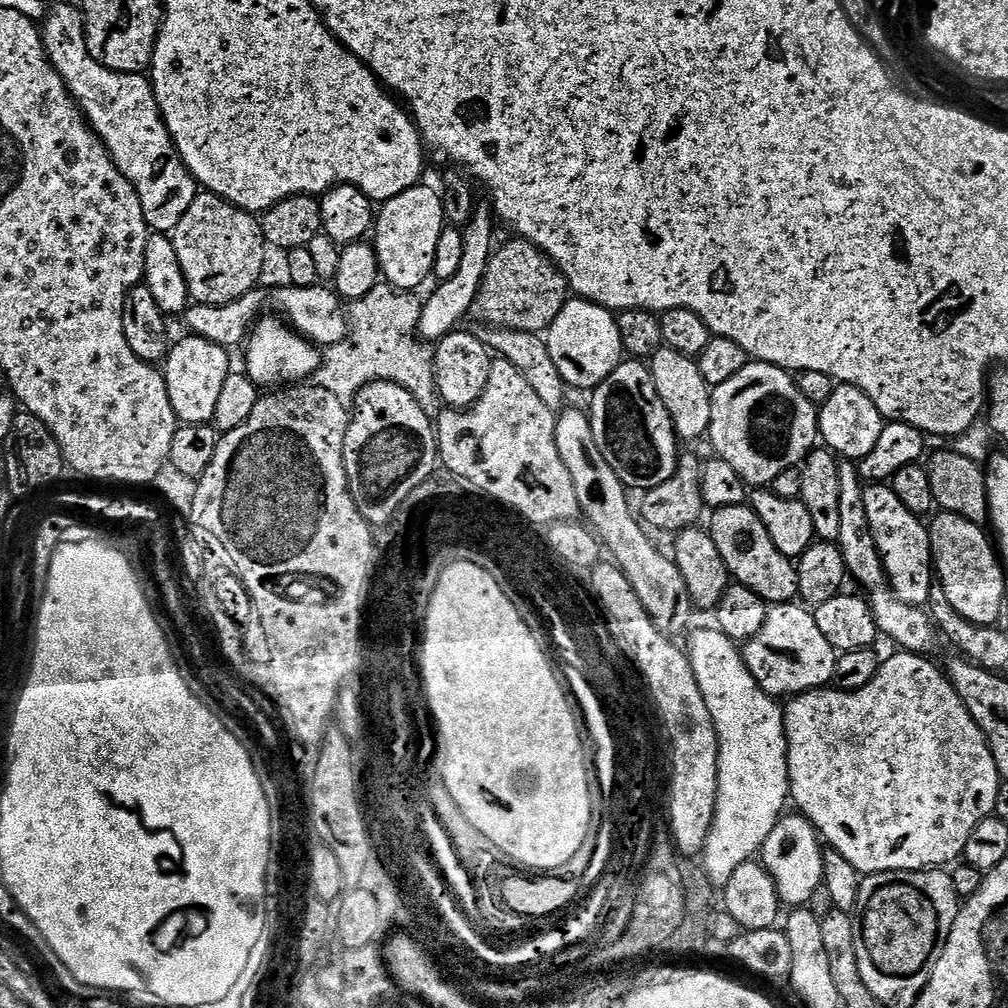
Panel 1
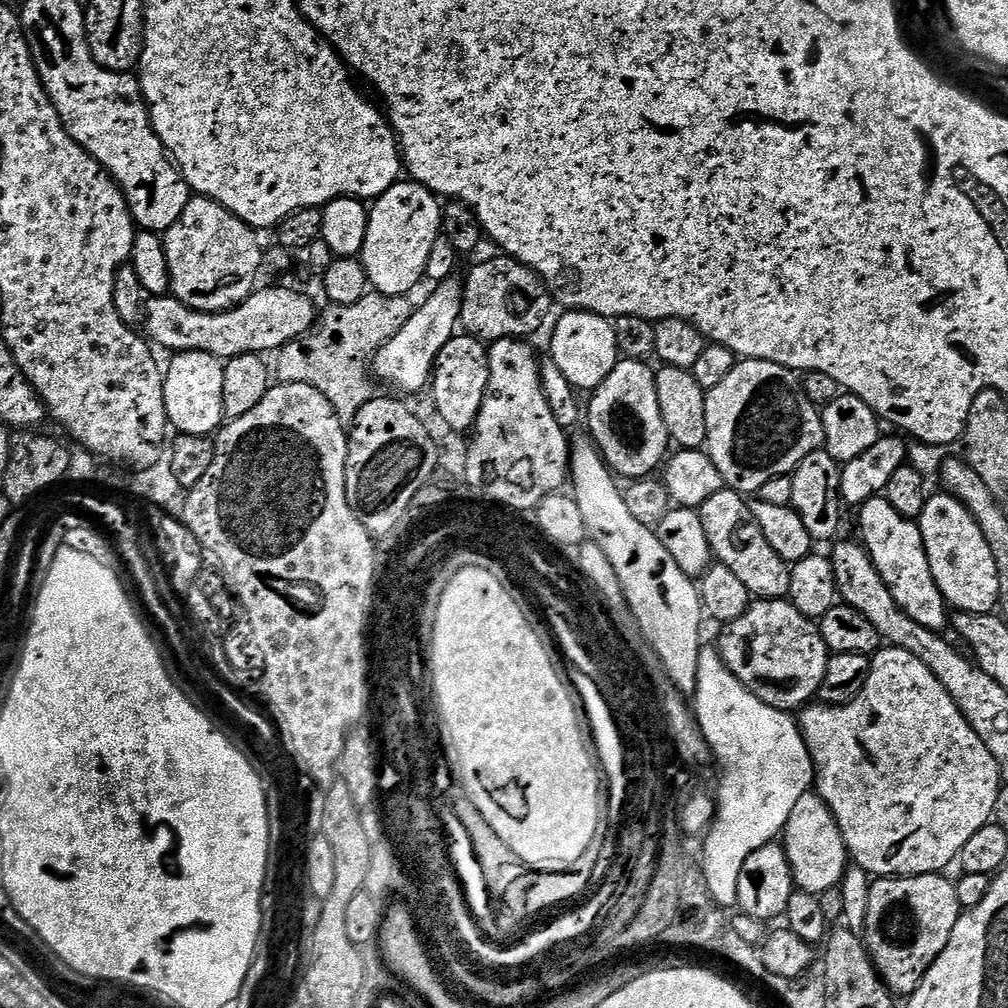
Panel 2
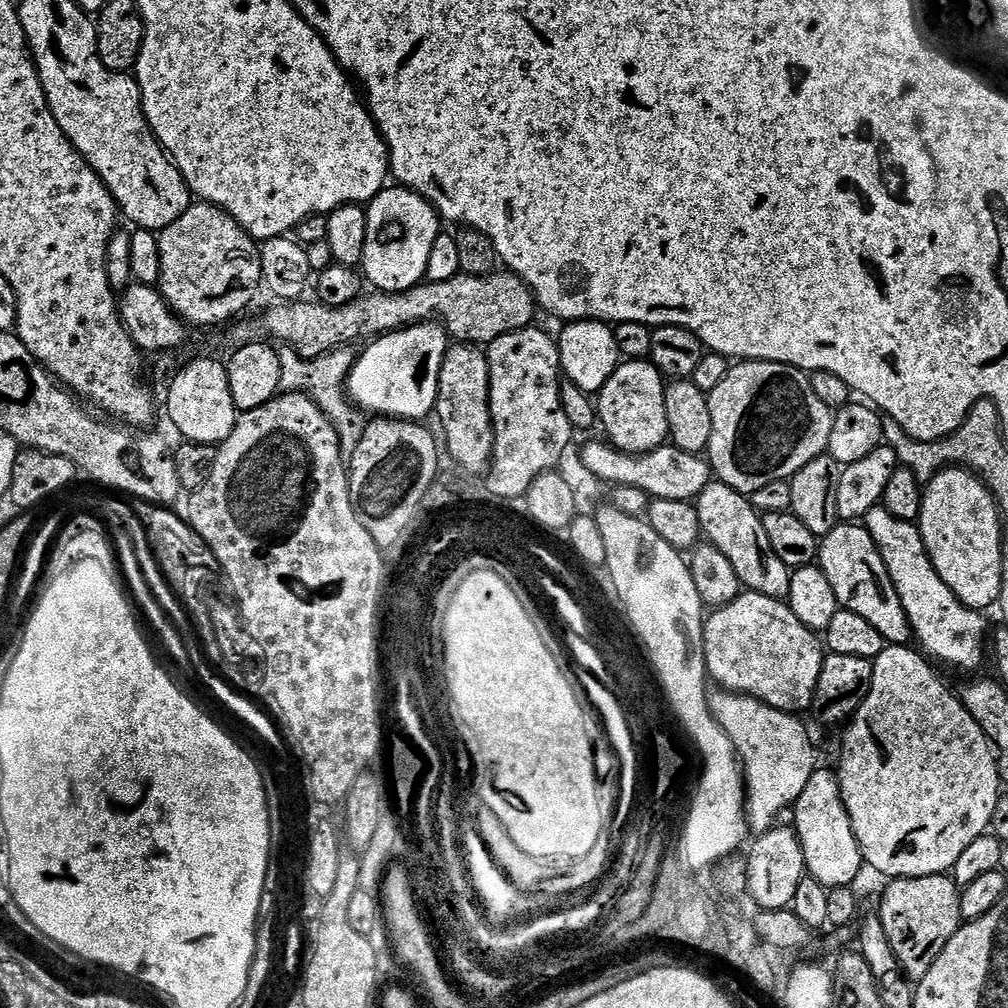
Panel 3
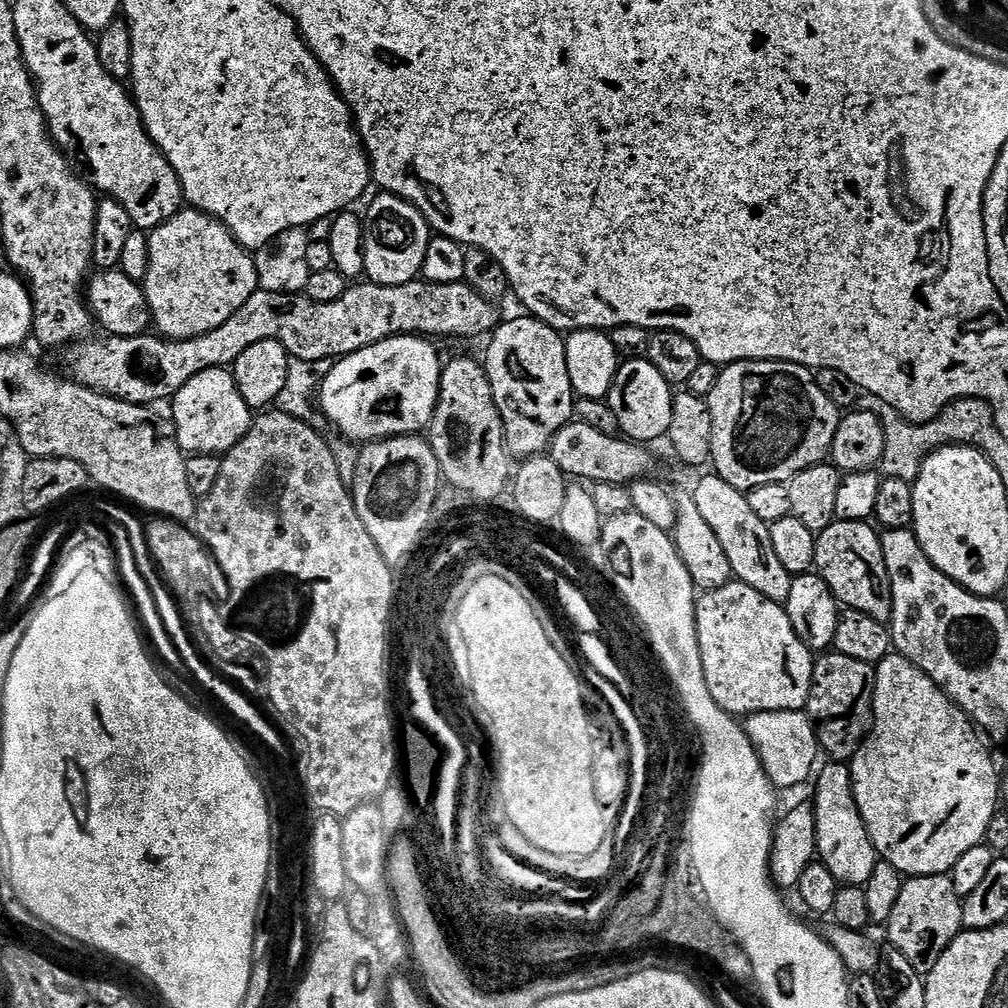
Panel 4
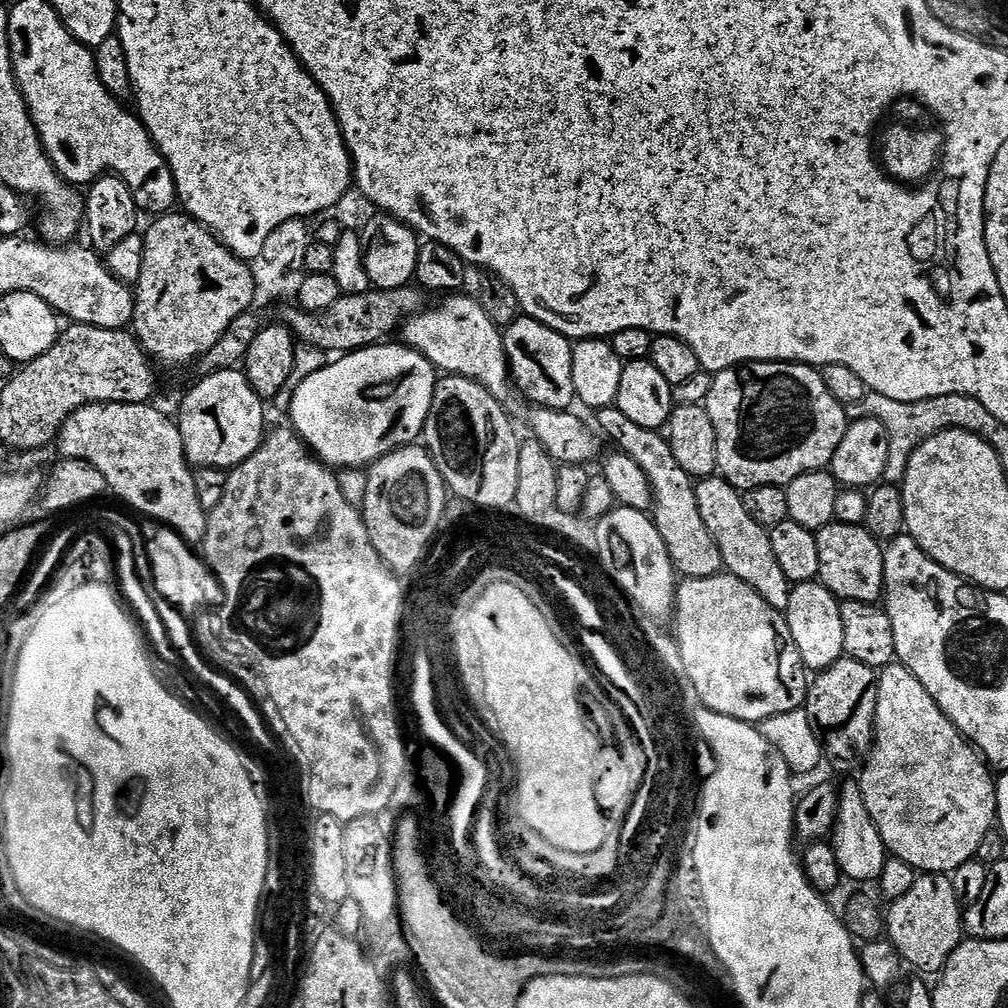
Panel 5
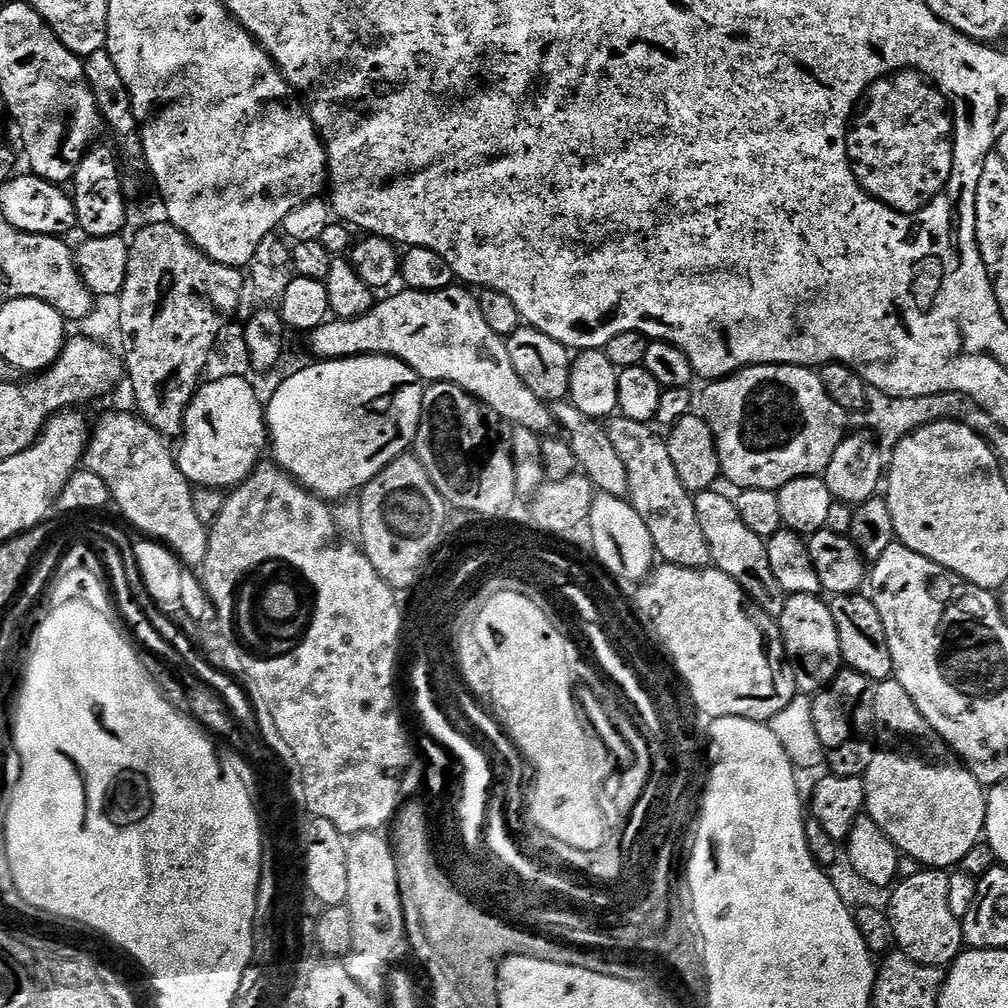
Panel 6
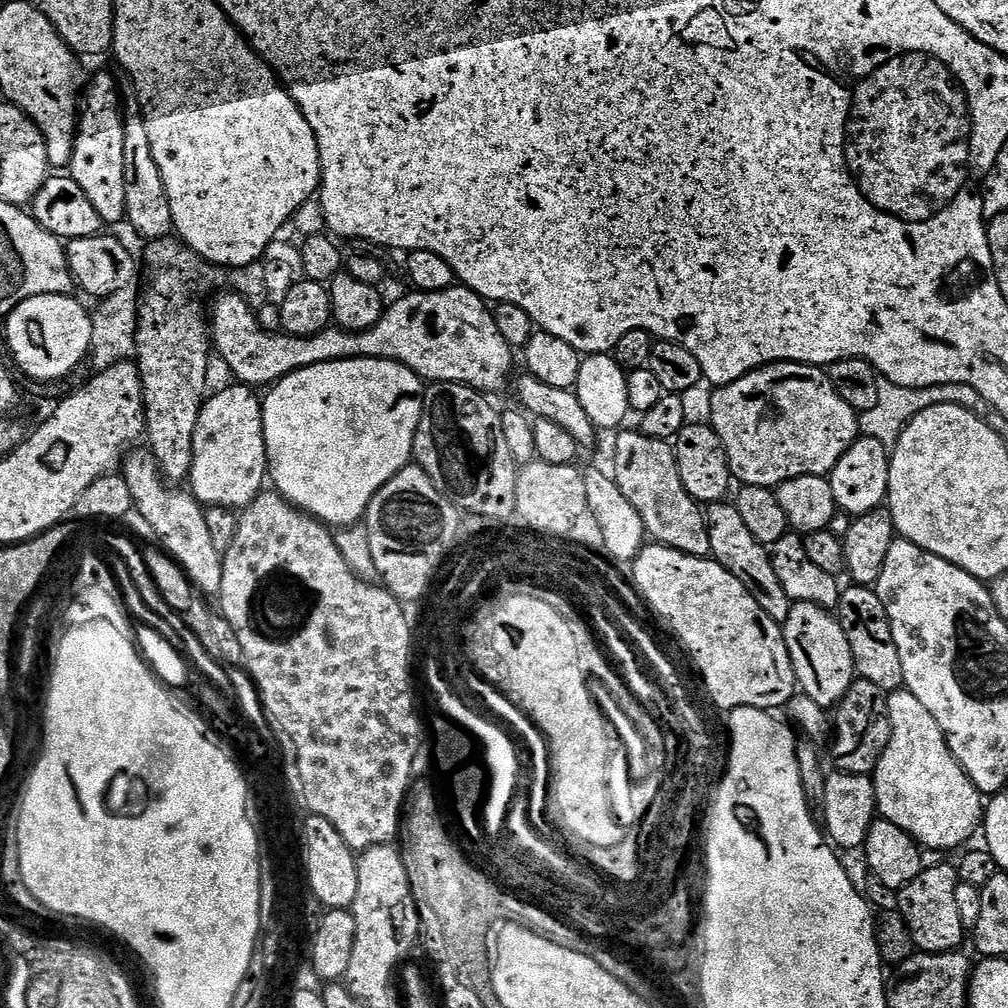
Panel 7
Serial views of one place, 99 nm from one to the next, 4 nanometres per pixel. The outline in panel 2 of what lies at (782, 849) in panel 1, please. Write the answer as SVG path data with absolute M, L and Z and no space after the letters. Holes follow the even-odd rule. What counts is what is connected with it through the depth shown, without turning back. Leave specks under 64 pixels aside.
M809 790L798 798L794 814L782 833L782 847L792 868L795 887L801 892L819 894L839 885L844 871L850 867L850 853L834 815L821 796Z

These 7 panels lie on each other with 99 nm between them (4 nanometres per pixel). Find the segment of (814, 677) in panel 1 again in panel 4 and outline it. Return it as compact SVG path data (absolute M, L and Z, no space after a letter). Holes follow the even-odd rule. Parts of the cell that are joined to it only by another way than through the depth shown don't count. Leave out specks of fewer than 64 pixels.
M733 582L722 586L716 592L705 592L696 601L696 633L698 634L698 646L702 654L702 670L706 678L706 686L710 686L710 698L714 702L718 702L718 706L729 716L737 718L747 717L753 712L799 712L807 709L808 699L810 698L810 686L812 685L812 666L814 663L813 649L807 648L802 642L802 638L798 638L798 634L794 630L794 626L788 617L788 610L785 605L775 604L770 598L766 598L762 594L758 594L758 590L754 590L750 586Z

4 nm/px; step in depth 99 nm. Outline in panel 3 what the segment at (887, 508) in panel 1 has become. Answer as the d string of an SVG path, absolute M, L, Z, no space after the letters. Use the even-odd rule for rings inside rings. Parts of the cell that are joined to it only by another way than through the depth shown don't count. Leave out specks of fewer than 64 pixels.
M883 506L870 509L863 517L862 524L868 529L885 563L889 578L908 615L911 635L919 651L925 657L933 661L941 660L952 668L961 668L964 672L974 671L984 660L984 635L989 635L990 628L988 630L987 622L980 617L983 615L977 609L967 608L952 593L950 586L942 582L928 556L919 527L913 521L898 518Z

